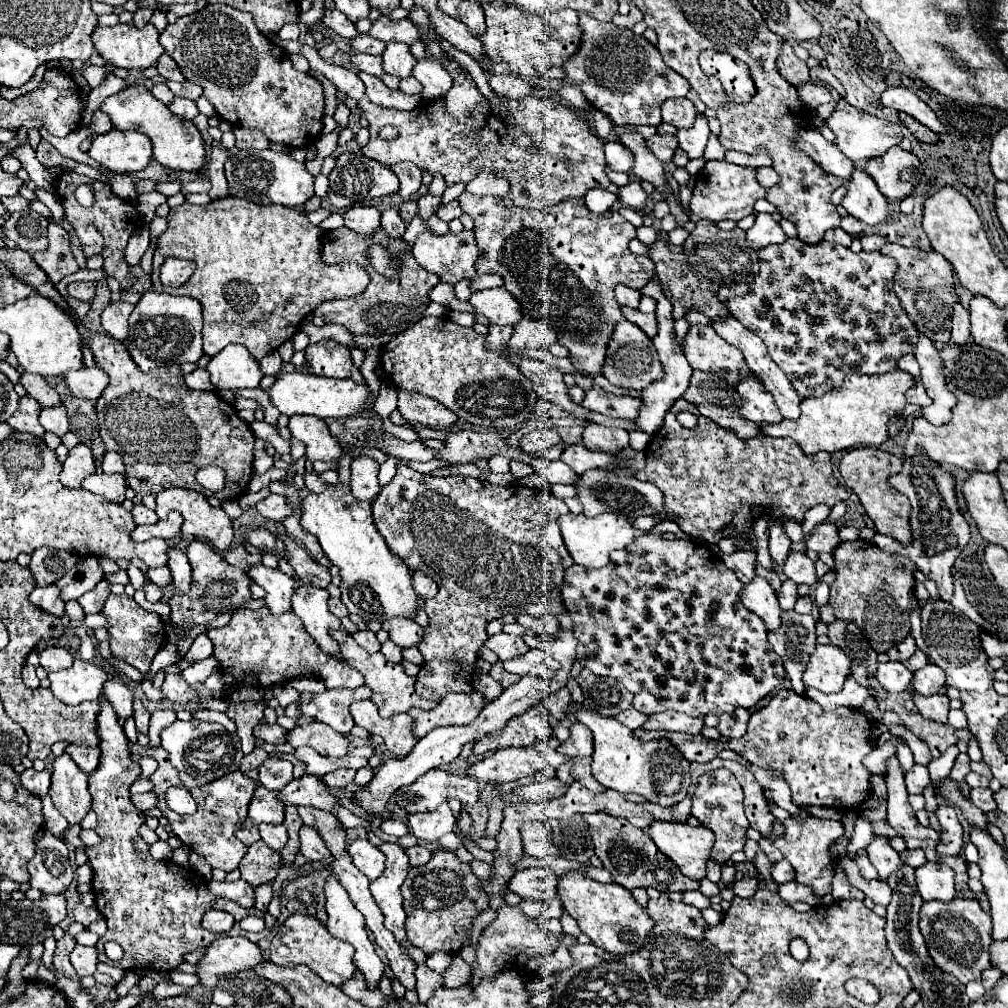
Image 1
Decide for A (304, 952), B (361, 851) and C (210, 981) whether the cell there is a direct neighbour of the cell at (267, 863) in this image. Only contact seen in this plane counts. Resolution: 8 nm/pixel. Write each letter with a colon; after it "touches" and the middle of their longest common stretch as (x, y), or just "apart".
A: apart
B: apart
C: apart

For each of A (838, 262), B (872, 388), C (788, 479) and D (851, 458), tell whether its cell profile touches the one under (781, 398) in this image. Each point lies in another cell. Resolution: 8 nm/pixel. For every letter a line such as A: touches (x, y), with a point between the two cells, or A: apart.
A: touches (776, 363)
B: touches (799, 412)
C: apart
D: apart

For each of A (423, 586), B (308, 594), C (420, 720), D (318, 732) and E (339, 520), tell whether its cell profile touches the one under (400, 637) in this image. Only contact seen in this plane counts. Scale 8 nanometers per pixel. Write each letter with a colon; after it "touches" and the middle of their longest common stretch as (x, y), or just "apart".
A: apart
B: apart
C: apart
D: apart
E: touches (398, 615)

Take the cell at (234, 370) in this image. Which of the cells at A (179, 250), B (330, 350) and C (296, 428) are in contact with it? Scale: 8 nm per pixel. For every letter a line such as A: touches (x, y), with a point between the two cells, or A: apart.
A: touches (242, 345)
B: apart
C: apart

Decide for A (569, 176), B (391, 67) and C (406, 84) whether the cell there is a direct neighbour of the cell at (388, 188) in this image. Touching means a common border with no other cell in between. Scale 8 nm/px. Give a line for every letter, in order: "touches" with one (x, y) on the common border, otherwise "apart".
A: touches (375, 159)
B: apart
C: apart

